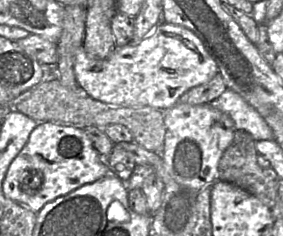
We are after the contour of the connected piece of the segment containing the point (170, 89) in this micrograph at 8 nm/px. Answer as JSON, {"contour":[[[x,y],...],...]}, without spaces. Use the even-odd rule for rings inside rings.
{"contour":[[[159,24],[137,44],[115,47],[105,59],[95,59],[78,48],[74,74],[76,82],[91,98],[117,106],[150,106],[161,111],[173,107],[186,92],[218,74],[218,67],[201,39],[191,30]]]}

